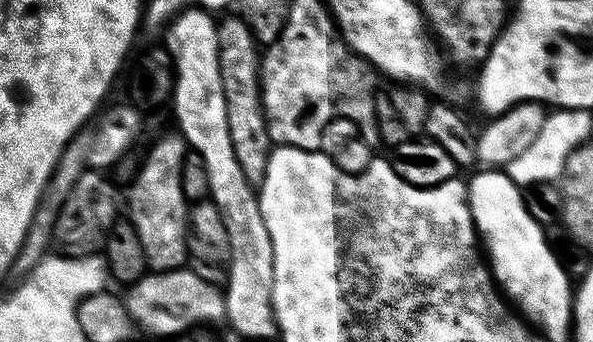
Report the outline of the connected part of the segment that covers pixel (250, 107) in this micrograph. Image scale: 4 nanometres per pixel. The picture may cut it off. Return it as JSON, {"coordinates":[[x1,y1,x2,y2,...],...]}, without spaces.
{"coordinates":[[238,16,235,17,225,20,224,23,222,21,219,29,219,70,225,91,226,118,229,119,230,139,234,143,235,154,248,184,259,185,267,171,273,140,262,107,259,49,246,22]]}

